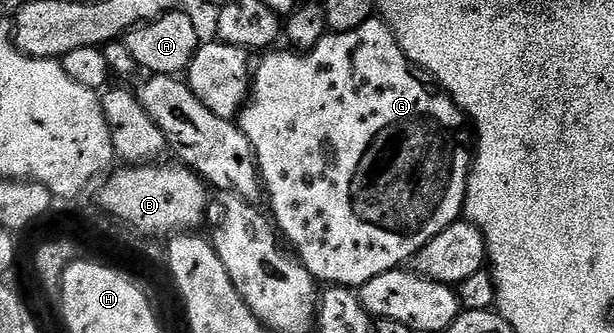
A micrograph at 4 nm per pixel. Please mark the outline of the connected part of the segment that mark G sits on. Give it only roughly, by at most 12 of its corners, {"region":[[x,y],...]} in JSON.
{"region":[[380,17],[270,50],[272,222],[360,289],[462,218],[467,116]]}

